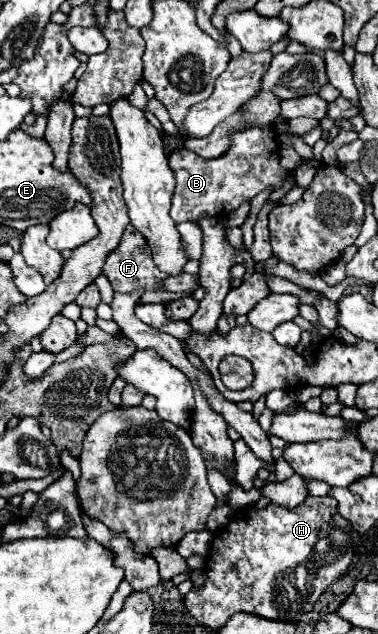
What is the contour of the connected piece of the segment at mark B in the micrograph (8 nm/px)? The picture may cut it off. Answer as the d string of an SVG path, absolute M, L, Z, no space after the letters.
M248 125L244 129L236 129L230 141L232 143L226 153L210 161L198 157L192 151L174 151L170 155L168 163L176 175L176 191L172 199L170 217L176 223L200 221L204 217L222 219L224 215L236 211L240 205L250 203L258 193L266 189L276 191L288 179L292 179L292 173L288 173L276 157L280 155L280 141L272 125Z

